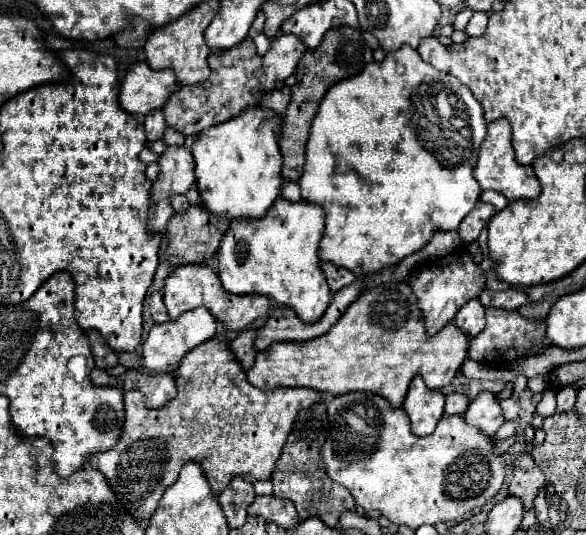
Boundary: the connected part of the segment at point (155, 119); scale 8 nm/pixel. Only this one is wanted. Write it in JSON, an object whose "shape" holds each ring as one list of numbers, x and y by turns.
{"shape":[[154,110,150,112,146,118,144,118,144,128,146,128,146,136,150,142,154,140,160,140,164,136,164,130,166,130,166,122,164,122,164,114,160,110]]}

